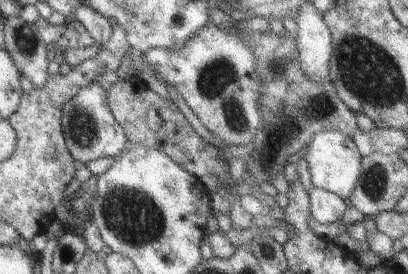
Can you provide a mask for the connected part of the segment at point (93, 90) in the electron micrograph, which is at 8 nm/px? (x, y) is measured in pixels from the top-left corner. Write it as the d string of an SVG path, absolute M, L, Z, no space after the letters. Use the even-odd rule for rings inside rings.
M101 77L88 86L82 86L68 102L63 106L62 111L62 130L66 141L66 146L74 160L87 165L91 160L105 156L118 156L122 150L126 149L125 144L128 141L126 132L118 121L114 118L106 94L98 83Z

